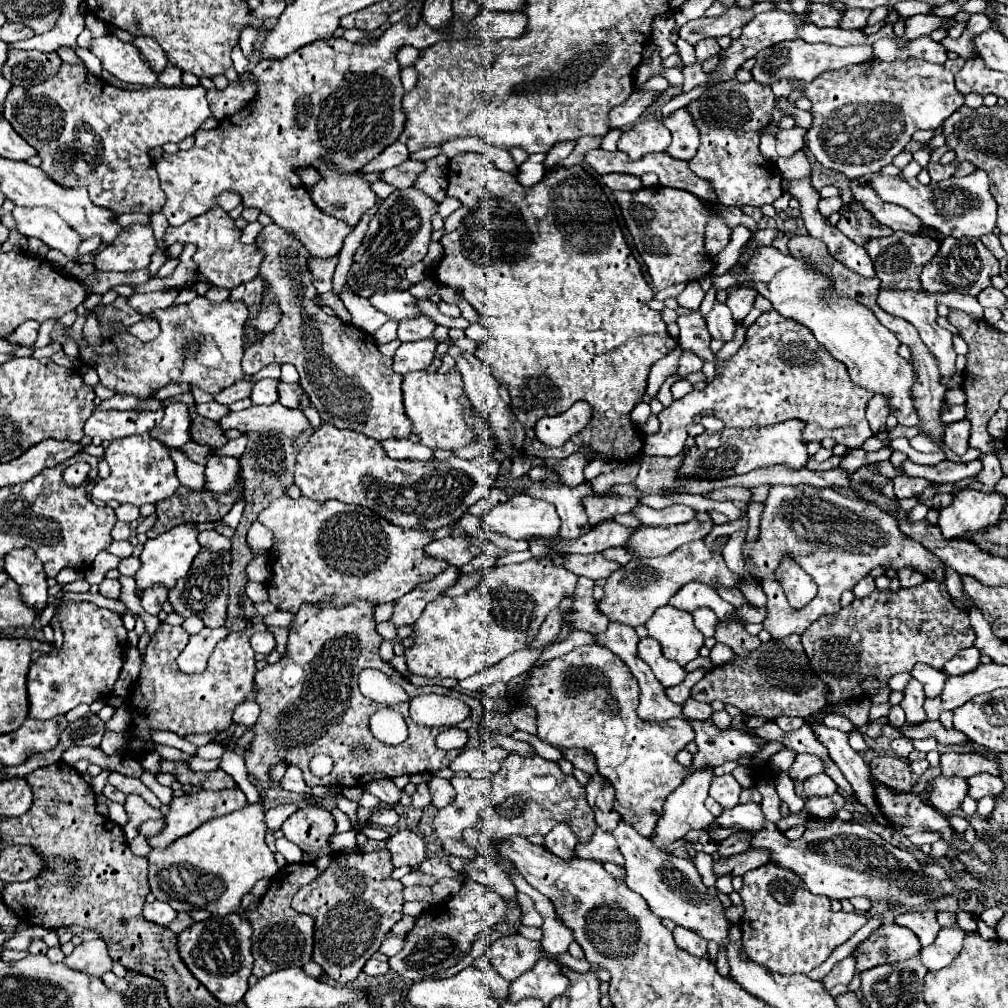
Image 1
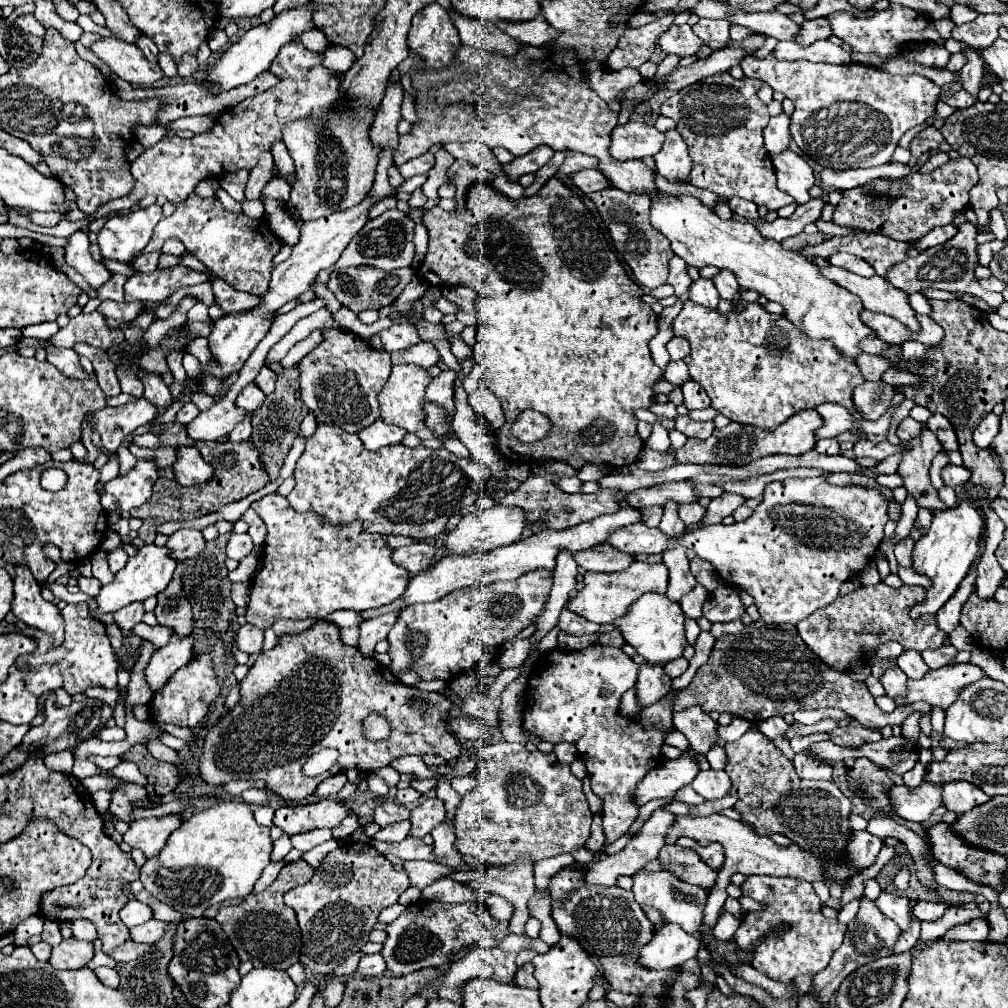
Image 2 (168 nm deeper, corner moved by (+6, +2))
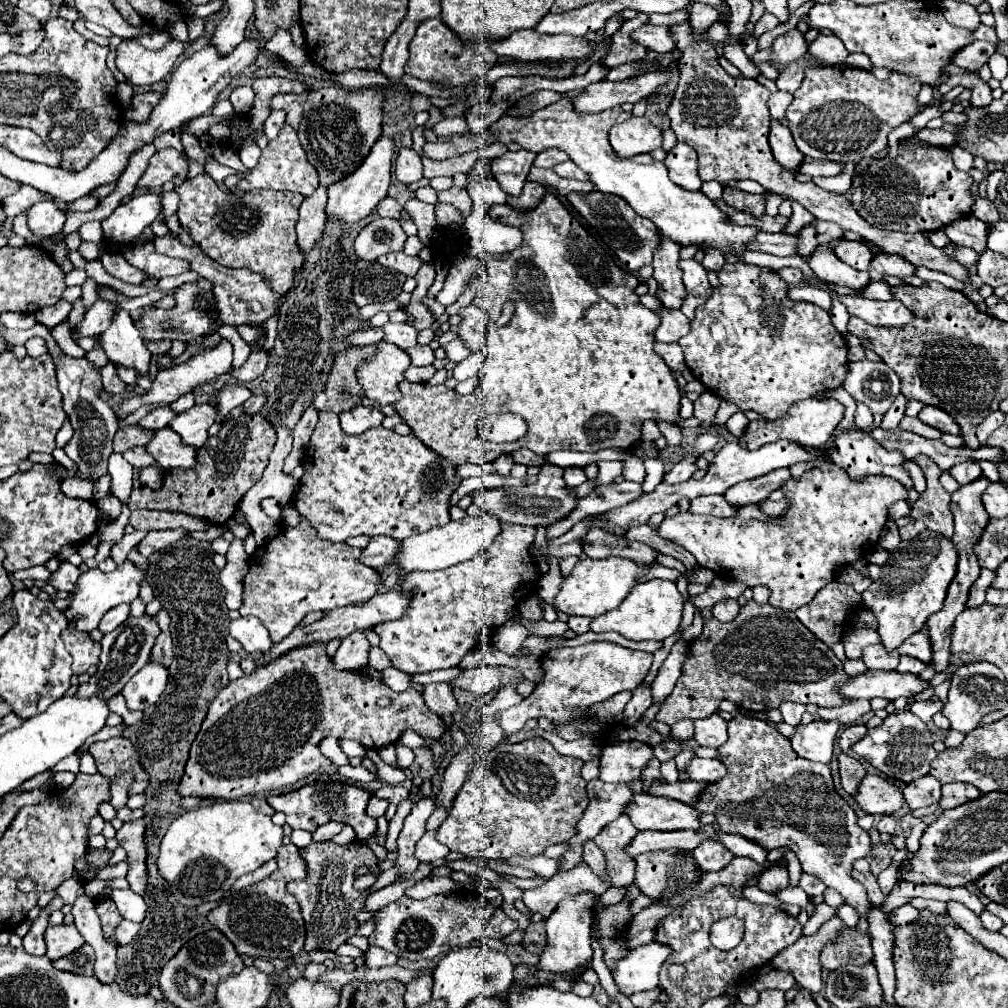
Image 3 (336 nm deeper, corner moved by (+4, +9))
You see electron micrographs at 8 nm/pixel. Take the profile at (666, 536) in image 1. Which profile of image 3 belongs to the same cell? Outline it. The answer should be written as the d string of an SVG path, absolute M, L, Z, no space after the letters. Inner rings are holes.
M781 468L775 472L769 472L767 476L759 476L755 480L745 480L743 484L735 484L725 492L725 498L731 504L753 504L753 502L761 502L765 498L769 498L769 494L773 490L783 488L783 484L787 484L787 480L791 478L789 468Z

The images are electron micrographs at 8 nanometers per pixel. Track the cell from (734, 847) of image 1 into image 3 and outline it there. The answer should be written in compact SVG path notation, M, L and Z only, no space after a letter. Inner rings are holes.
M705 840L703 844L699 844L693 850L693 856L695 856L697 864L701 866L701 870L705 870L705 872L717 872L733 860L733 854L715 840Z

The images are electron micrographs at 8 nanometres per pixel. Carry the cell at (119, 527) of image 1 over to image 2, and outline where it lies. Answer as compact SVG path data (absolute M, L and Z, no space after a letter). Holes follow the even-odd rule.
M137 459L137 465L129 469L125 475L117 475L105 483L103 491L117 499L117 509L108 516L110 524L121 519L123 511L131 511L141 507L153 497L153 485L159 479L159 467L149 459Z

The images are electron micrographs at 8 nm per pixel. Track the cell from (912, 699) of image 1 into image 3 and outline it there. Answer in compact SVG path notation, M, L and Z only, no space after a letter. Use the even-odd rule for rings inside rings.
M873 644L863 648L861 660L867 668L879 668L879 670L895 670L895 666L899 664L899 654L897 650L887 652L883 646Z

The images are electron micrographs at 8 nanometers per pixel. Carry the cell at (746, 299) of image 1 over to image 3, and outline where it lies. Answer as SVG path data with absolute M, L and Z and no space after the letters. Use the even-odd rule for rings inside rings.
M705 248L705 258L703 258L705 268L719 272L723 264L725 264L725 258L723 258L723 252L719 252L719 248Z

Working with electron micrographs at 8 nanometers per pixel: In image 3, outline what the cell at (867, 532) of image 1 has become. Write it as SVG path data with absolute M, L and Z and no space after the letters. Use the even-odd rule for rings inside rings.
M821 464L821 466L815 466L815 468L807 470L807 472L803 472L803 476L801 476L799 482L795 482L795 480L791 478L791 480L783 486L783 494L785 494L785 498L791 500L791 508L789 508L783 516L777 516L773 522L759 522L759 520L749 520L749 522L745 522L745 520L741 520L741 518L717 518L717 516L697 516L697 514L691 514L691 512L679 512L679 514L675 514L675 516L665 516L665 520L663 520L663 524L657 528L657 532L659 532L659 536L663 536L663 538L667 538L667 540L673 540L673 542L681 544L683 548L687 548L687 550L695 556L695 560L697 560L697 564L699 564L701 568L709 568L709 570L713 570L715 574L721 574L721 572L723 572L727 578L731 578L731 580L741 580L741 582L745 582L747 586L765 584L765 586L771 590L771 598L769 598L771 606L783 608L783 610L797 610L799 606L809 604L809 602L813 600L813 596L815 596L827 582L833 580L835 568L839 568L839 566L843 566L843 564L851 564L853 560L865 556L865 554L869 552L869 548L873 548L873 546L877 544L877 540L879 540L879 536L881 536L881 530L883 530L885 522L887 522L887 508L889 508L893 502L907 498L907 490L905 490L897 480L893 480L893 478L869 476L865 482L851 482L849 476L847 476L841 468L837 468L835 464Z

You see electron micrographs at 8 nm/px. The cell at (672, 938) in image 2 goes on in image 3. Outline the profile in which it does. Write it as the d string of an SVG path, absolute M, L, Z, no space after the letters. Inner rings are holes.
M649 942L619 960L615 968L609 968L619 992L631 996L635 992L657 988L661 964L669 958L669 954L671 948L665 948L665 944Z

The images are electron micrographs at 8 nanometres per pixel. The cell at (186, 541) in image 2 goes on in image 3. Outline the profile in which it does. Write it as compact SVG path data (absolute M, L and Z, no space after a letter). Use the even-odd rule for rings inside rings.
M159 530L159 532L149 532L139 544L137 550L143 556L149 556L153 552L159 552L161 548L177 542L179 538L185 538L185 530Z

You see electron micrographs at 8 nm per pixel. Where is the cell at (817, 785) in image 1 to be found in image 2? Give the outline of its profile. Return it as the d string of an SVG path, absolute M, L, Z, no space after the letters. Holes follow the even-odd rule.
M797 753L793 759L793 765L801 779L823 779L823 781L831 779L831 765L815 761L805 753Z

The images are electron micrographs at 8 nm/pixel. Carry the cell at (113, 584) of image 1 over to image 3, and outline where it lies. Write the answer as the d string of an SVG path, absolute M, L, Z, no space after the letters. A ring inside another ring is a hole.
M61 562L59 564L59 568L57 568L57 572L53 572L51 574L51 580L49 580L49 584L53 586L53 588L57 588L57 590L65 590L65 592L73 592L73 588L75 588L75 582L77 582L77 578L79 578L79 568L77 566L73 566L73 564L69 564L69 562Z

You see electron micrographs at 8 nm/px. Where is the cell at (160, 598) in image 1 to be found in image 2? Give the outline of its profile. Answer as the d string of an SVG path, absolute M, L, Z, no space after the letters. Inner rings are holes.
M129 603L129 607L123 607L121 611L115 611L115 621L121 631L131 631L137 623L141 623L145 615L143 603Z

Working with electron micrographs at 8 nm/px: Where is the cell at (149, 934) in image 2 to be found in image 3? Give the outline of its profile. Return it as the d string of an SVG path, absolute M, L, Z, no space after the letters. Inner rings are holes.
M123 920L117 928L115 928L115 934L113 934L113 942L117 944L117 946L121 946L121 944L129 944L131 940L133 940L133 936L139 932L139 924L135 924L135 922L127 922L127 920Z

